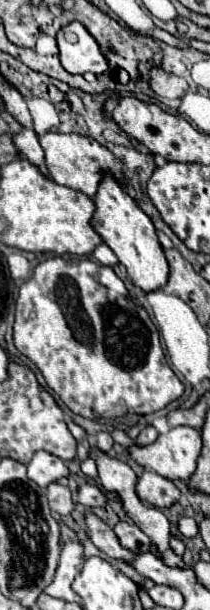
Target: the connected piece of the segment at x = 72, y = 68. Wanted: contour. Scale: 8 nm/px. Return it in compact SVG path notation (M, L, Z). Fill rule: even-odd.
M69 22L57 32L59 58L69 74L93 72L95 76L107 70L107 62L81 22Z

